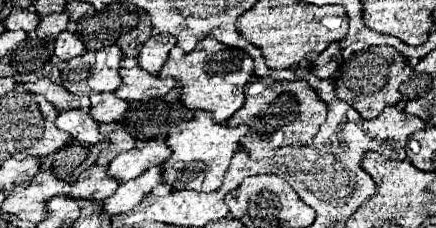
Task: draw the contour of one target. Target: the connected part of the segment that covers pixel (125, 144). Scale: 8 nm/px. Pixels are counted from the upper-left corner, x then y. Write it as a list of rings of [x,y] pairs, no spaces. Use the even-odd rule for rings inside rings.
[[[111,122],[111,124],[99,124],[99,134],[109,140],[109,146],[105,150],[101,150],[99,158],[95,164],[103,164],[107,166],[117,154],[127,152],[129,148],[135,146],[135,138],[125,130],[125,126],[119,122]]]

